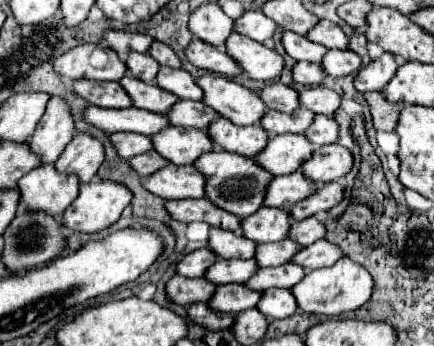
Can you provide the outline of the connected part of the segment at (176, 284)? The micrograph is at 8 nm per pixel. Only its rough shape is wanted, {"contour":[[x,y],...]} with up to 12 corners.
{"contour":[[173,276],[167,294],[191,306],[207,302],[217,284],[207,278]]}

